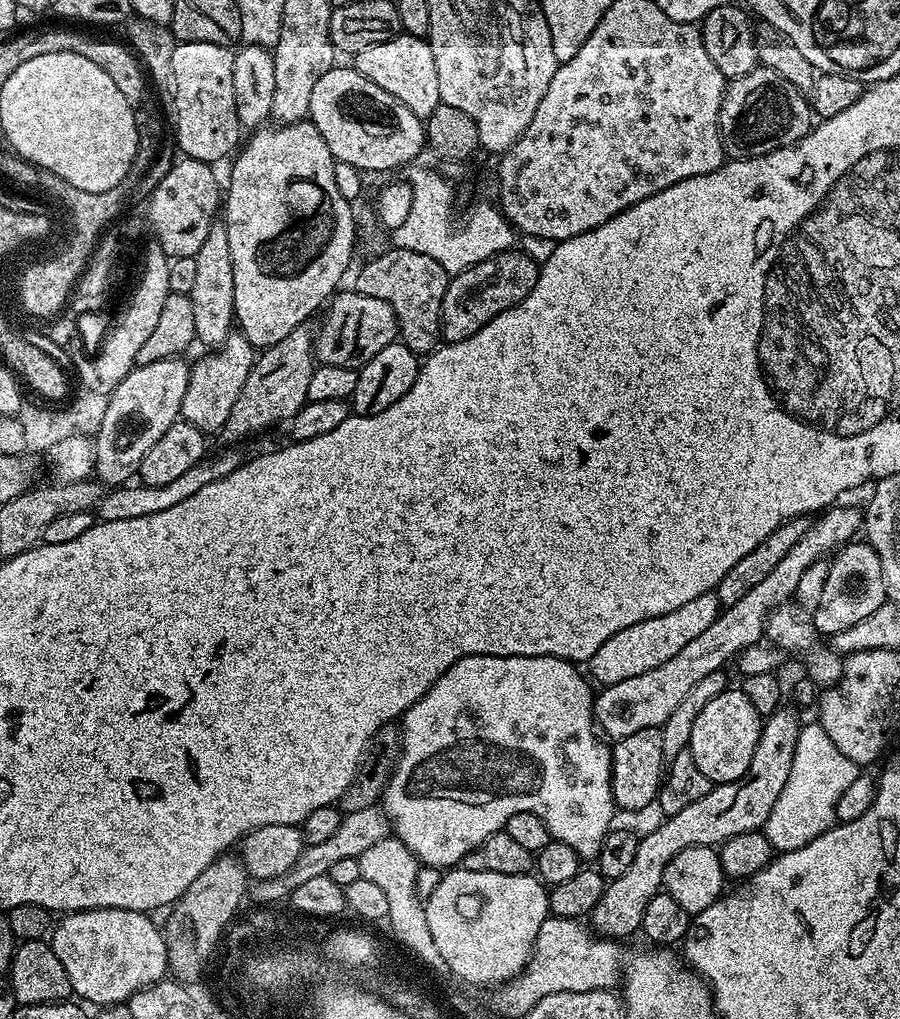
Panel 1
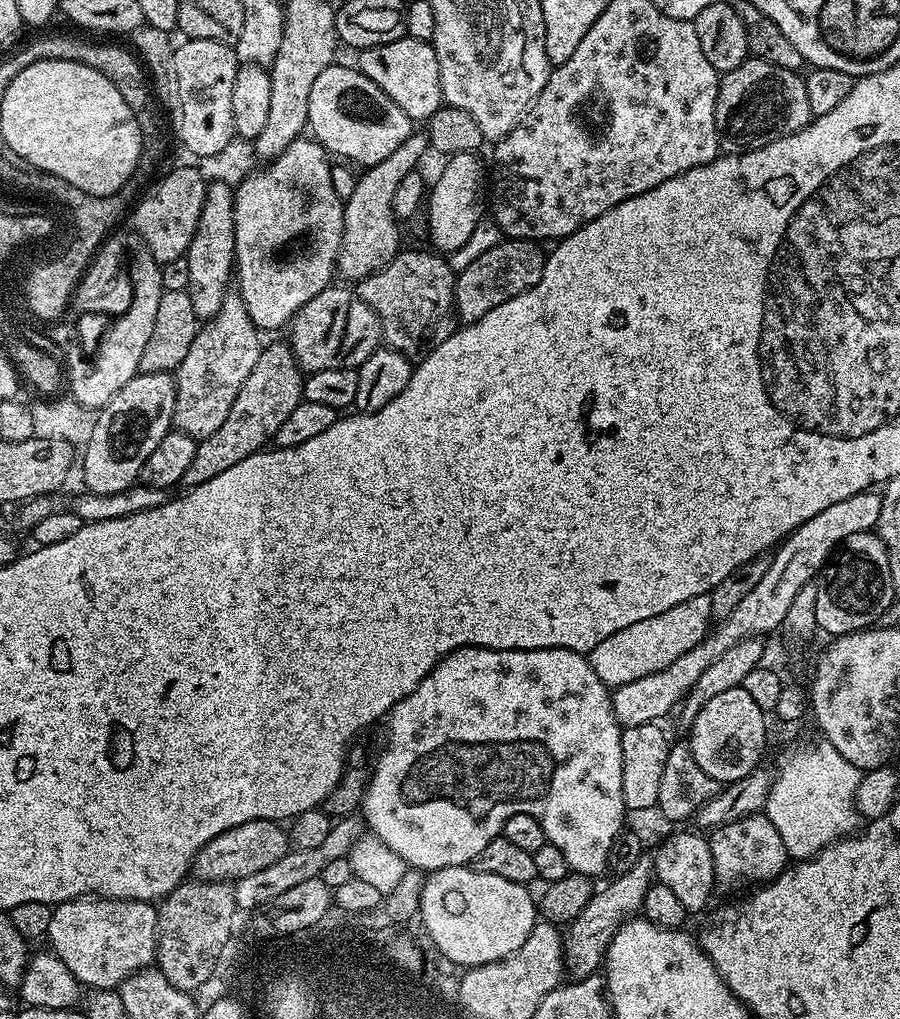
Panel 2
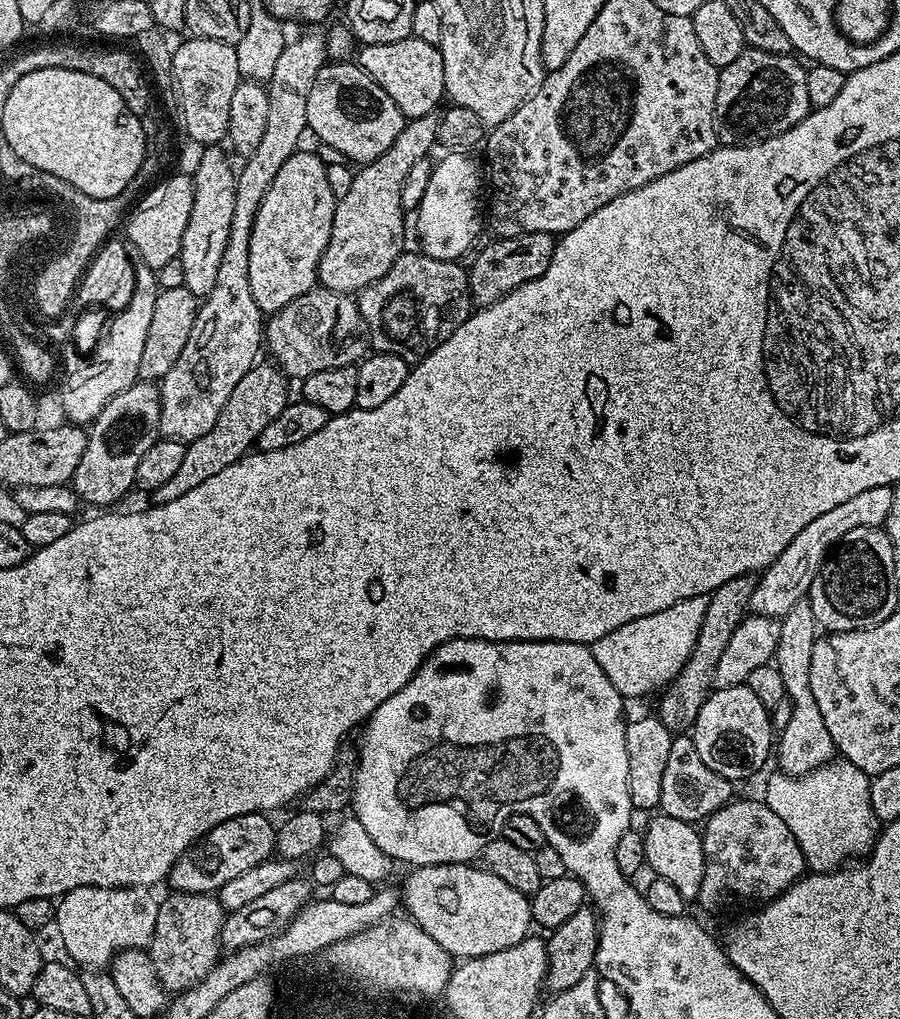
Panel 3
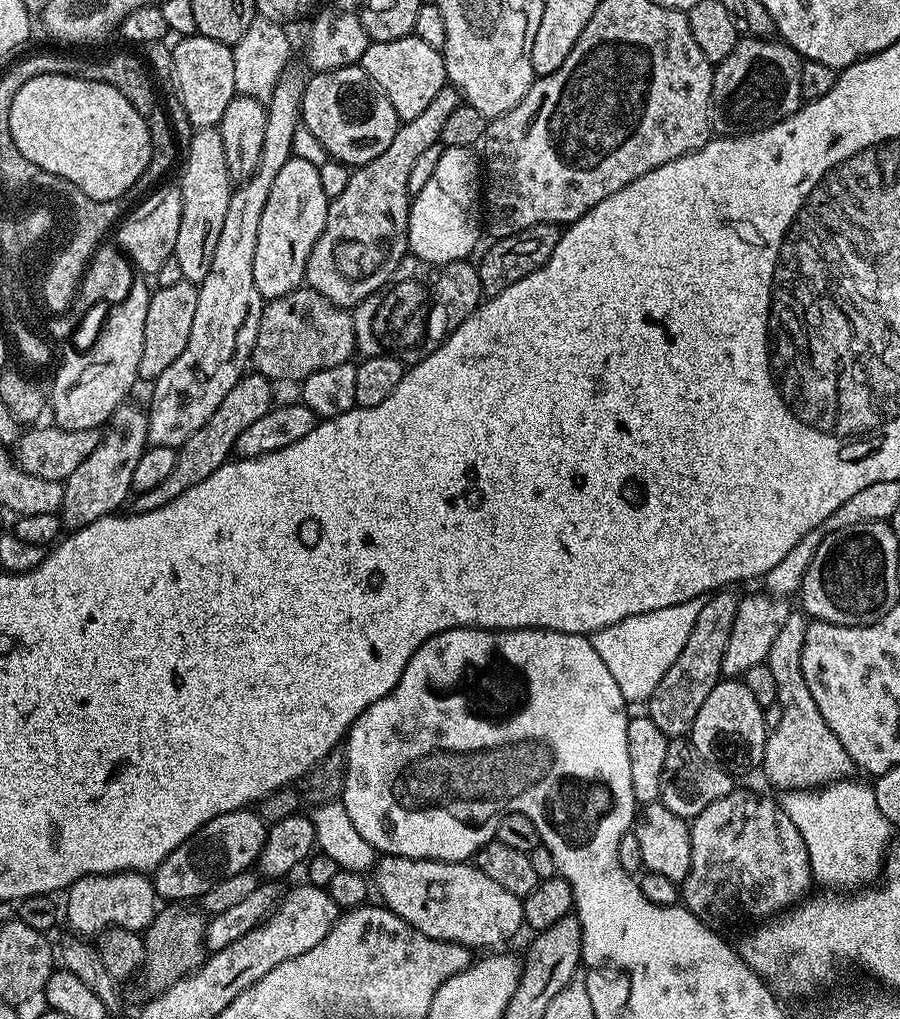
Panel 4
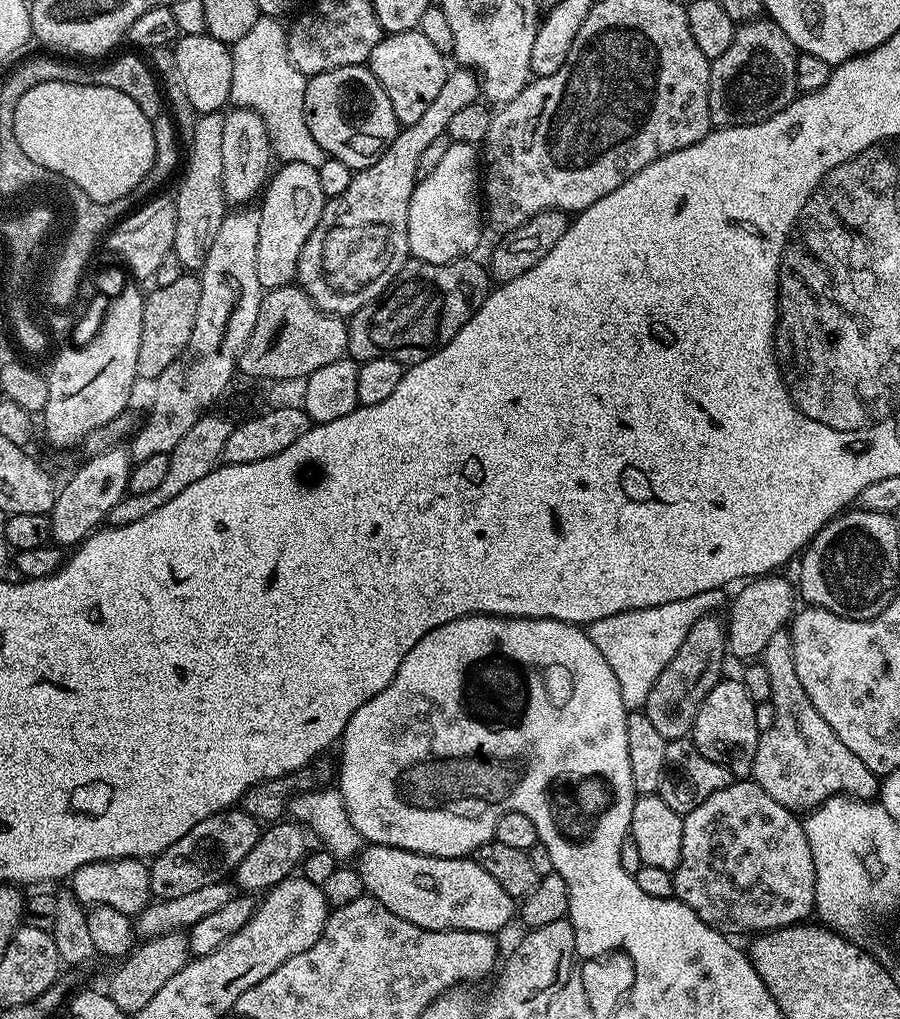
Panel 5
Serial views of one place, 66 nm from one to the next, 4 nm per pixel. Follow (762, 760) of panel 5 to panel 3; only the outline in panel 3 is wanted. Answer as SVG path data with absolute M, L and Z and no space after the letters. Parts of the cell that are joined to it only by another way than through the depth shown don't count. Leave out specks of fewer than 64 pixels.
M807 598L794 602L784 616L779 617L780 633L774 663L778 674L782 674L782 683L786 685L786 697L793 704L790 722L778 732L774 744L774 760L777 760L779 771L789 776L805 776L808 772L829 763L837 755L830 730L826 730L826 721L818 710L814 699L814 690L810 686L810 657L818 639L818 625L814 610Z

